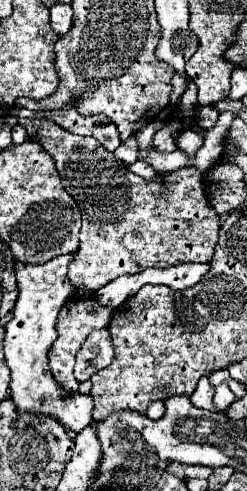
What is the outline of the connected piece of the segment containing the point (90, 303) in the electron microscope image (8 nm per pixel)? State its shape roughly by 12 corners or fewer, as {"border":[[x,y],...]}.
{"border":[[75,294],[59,312],[49,350],[55,380],[77,392],[75,354],[113,310]]}

